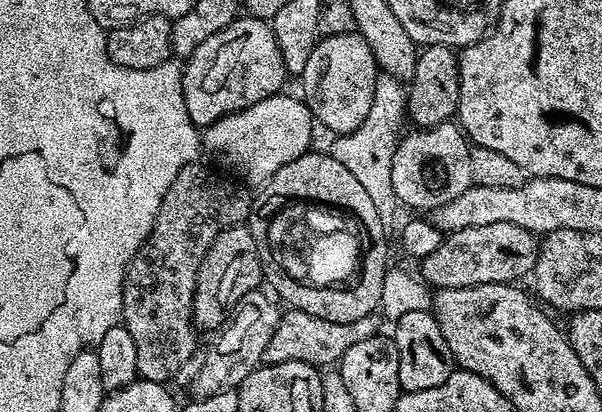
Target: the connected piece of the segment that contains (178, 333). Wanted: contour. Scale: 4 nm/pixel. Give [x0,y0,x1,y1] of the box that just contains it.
[122,162,254,384]

